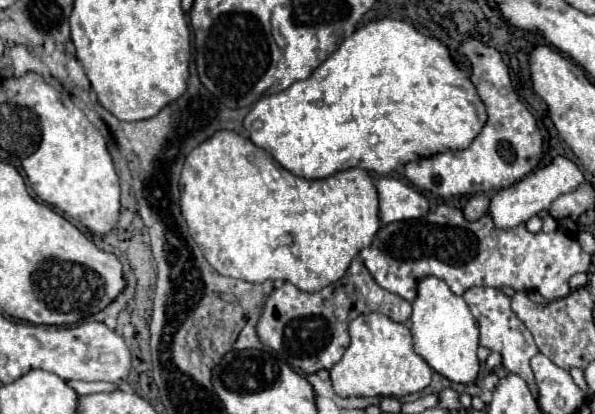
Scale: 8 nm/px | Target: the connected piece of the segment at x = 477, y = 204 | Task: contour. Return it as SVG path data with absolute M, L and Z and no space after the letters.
M477 194L477 196L471 196L471 198L469 198L467 206L463 208L463 214L465 214L465 218L469 218L469 220L477 220L477 218L481 218L481 214L487 210L487 206L489 206L489 196Z

